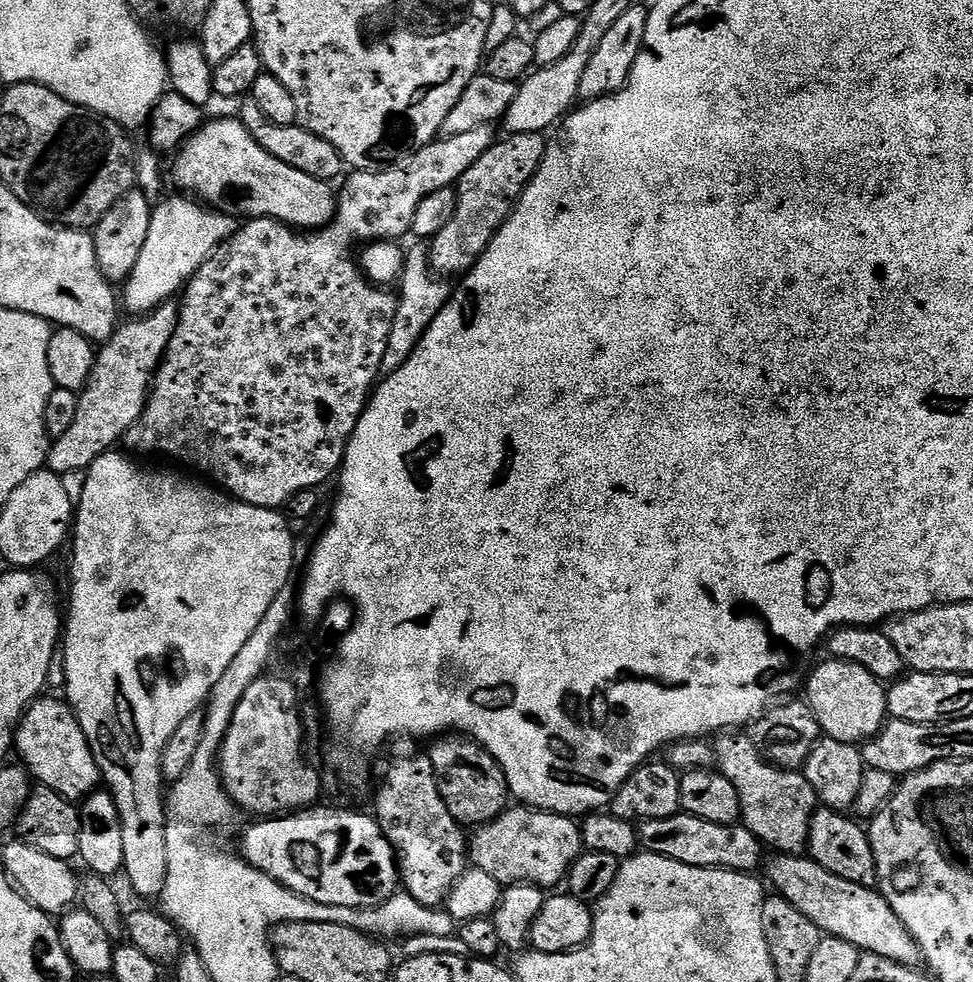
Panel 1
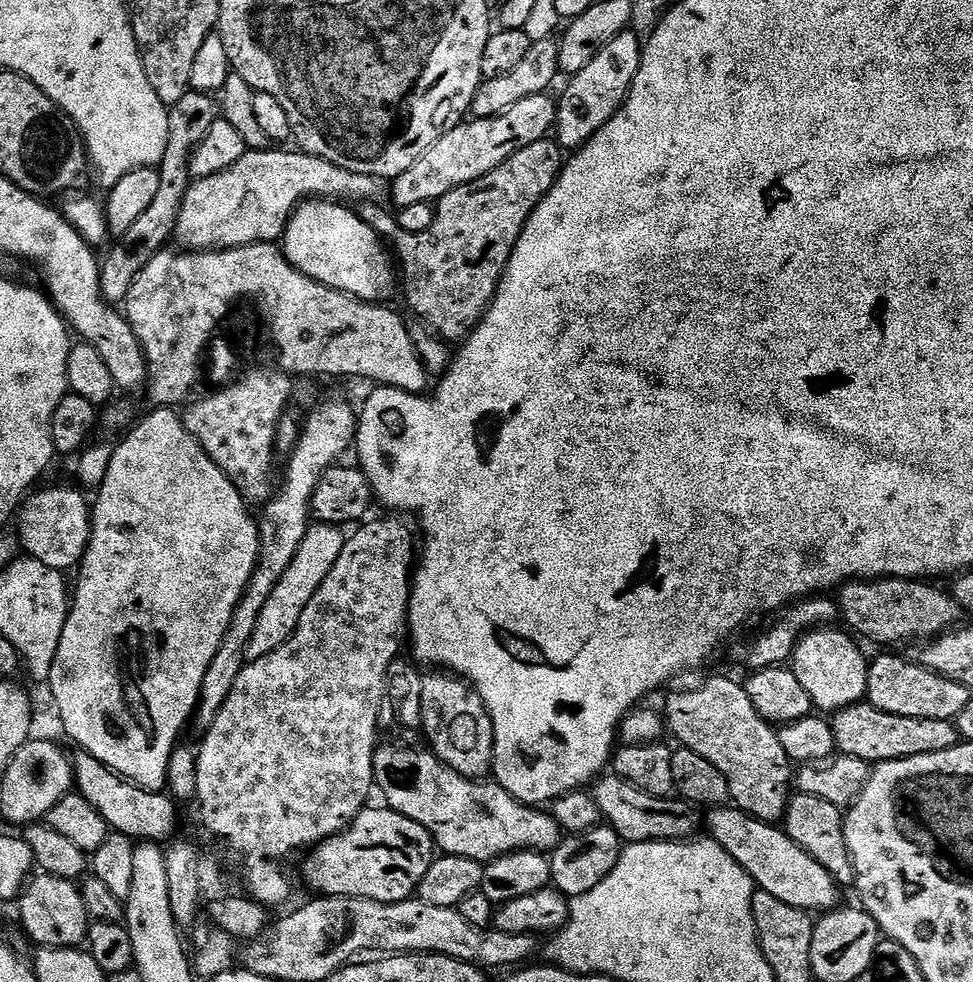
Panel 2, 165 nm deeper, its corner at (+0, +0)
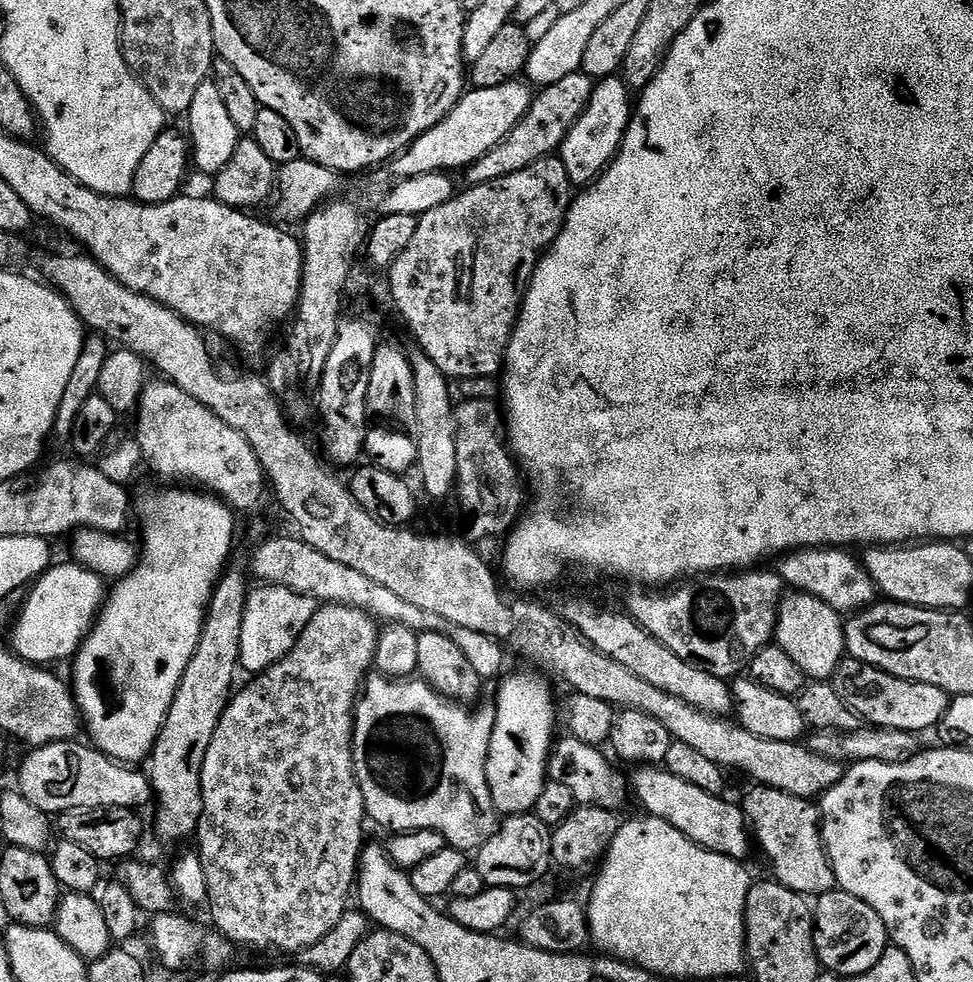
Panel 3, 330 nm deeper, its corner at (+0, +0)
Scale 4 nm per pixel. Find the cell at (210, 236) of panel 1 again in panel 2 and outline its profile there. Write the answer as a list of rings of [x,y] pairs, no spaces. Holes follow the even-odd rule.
[[[248,150],[242,158],[234,164],[234,166],[227,168],[224,172],[214,174],[210,178],[202,178],[201,180],[192,180],[188,186],[188,193],[182,202],[182,210],[178,214],[178,224],[176,226],[176,235],[174,237],[175,243],[181,249],[189,252],[206,252],[209,250],[219,250],[222,248],[241,248],[247,244],[267,244],[269,242],[276,242],[284,235],[285,228],[288,227],[288,220],[291,218],[293,212],[304,203],[305,200],[313,198],[327,198],[332,202],[372,202],[377,199],[376,195],[379,194],[382,188],[381,181],[377,180],[374,176],[367,176],[366,174],[354,174],[342,170],[338,166],[334,166],[330,162],[326,162],[317,156],[309,156],[303,150],[295,150],[296,152],[272,152],[273,150]]]

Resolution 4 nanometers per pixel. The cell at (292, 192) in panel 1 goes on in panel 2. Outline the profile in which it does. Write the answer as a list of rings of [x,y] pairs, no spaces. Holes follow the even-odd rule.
[[[326,198],[305,200],[288,220],[282,237],[282,251],[298,271],[314,278],[314,282],[358,300],[388,302],[392,291],[395,288],[397,291],[398,276],[385,241],[343,203]]]

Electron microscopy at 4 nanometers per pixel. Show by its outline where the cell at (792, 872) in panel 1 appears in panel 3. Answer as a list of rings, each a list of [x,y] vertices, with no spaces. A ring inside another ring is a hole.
[[[640,766],[630,776],[630,788],[640,799],[640,804],[649,816],[657,816],[667,824],[672,824],[679,832],[686,834],[698,846],[708,848],[732,860],[747,861],[748,840],[750,844],[750,829],[745,821],[744,813],[739,803],[731,804],[723,800],[720,794],[702,790],[690,782],[682,782],[674,774],[670,774],[660,766]]]

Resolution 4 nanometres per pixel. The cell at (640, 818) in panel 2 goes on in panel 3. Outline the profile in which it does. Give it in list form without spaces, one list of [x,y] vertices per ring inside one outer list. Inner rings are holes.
[[[567,734],[561,737],[561,740],[559,737],[553,743],[548,753],[547,779],[555,787],[563,788],[565,792],[570,793],[577,805],[620,810],[627,802],[628,796],[630,800],[630,788],[625,777],[624,780],[620,777],[621,769],[607,755],[604,757],[600,748],[590,746],[586,742],[578,742],[578,738]]]

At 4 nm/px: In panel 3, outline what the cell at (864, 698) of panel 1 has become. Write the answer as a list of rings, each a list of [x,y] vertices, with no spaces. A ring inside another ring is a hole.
[[[793,591],[780,602],[774,640],[782,650],[786,650],[794,660],[794,666],[798,666],[809,681],[828,682],[846,656],[844,625],[841,613],[826,606],[826,602],[805,592]]]

